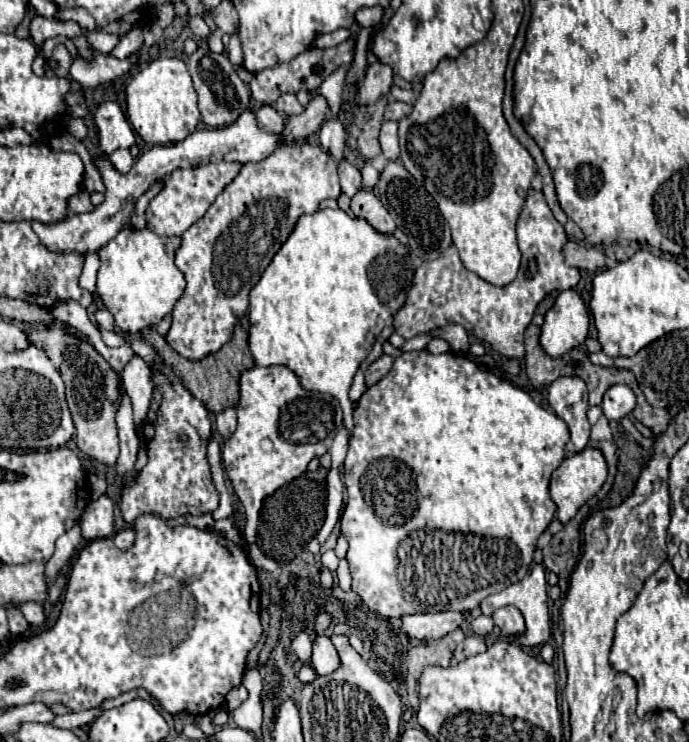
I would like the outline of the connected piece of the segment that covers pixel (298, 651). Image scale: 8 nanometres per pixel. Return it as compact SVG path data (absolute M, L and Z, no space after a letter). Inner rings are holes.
M306 629L298 633L298 637L292 641L292 653L306 665L310 665L310 653L312 653L312 631Z

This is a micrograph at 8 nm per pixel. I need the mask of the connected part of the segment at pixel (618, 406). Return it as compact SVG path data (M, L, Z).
M614 385L604 393L602 409L604 409L606 419L610 419L610 421L612 419L620 421L628 413L632 413L634 407L636 407L636 395L632 393L632 389L628 385Z

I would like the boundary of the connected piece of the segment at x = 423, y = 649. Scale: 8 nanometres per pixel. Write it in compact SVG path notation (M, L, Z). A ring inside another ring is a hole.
M456 629L454 633L442 637L434 645L418 645L408 651L406 687L408 687L408 703L414 711L418 709L418 679L422 675L422 669L428 665L438 665L438 667L450 665L452 651L464 637L466 635L462 633L462 629Z

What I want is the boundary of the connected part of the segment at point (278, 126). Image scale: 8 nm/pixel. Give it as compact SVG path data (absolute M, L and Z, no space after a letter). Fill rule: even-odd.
M262 105L256 113L258 113L258 127L262 131L266 131L266 133L282 133L284 117L272 105Z

